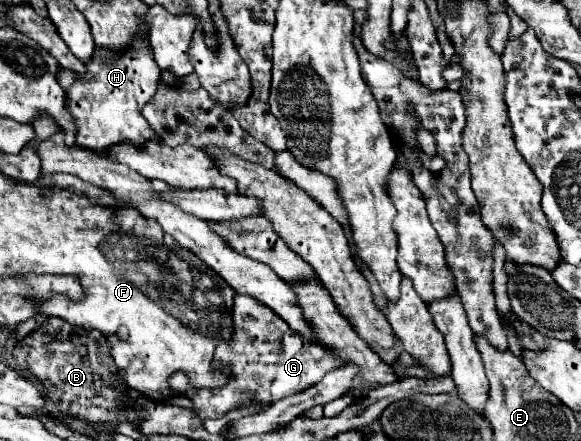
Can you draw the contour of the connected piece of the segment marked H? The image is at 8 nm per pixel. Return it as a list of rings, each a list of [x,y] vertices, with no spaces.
[[[143,38],[133,42],[133,48],[125,54],[97,54],[91,64],[87,64],[85,76],[75,76],[75,72],[59,70],[59,84],[65,90],[65,106],[77,126],[77,144],[97,154],[107,154],[111,146],[121,142],[131,142],[133,146],[145,146],[149,140],[161,140],[157,132],[143,118],[141,110],[145,104],[153,102],[159,86],[161,68],[155,64],[151,50],[145,46]]]

